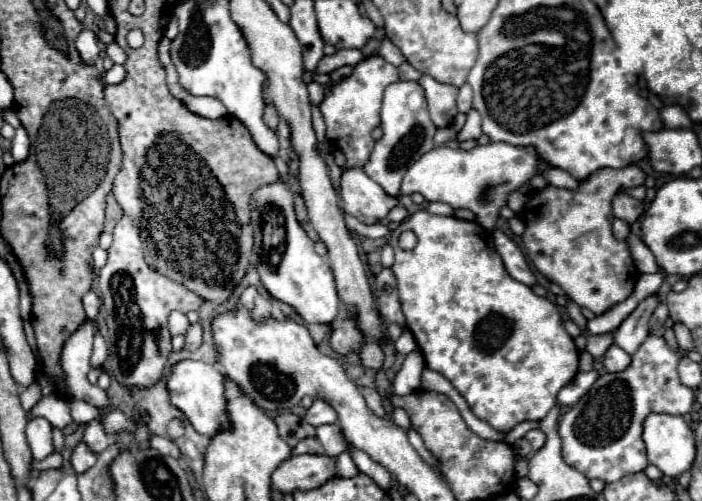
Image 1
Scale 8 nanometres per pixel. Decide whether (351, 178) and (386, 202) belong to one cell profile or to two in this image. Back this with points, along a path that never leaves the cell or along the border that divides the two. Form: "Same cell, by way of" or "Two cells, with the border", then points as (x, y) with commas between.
Same cell, by way of (369, 192)

